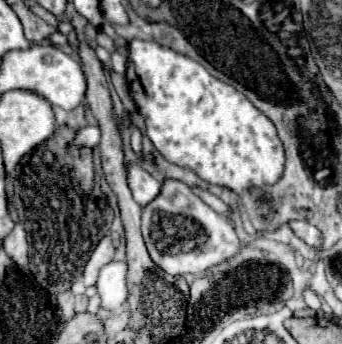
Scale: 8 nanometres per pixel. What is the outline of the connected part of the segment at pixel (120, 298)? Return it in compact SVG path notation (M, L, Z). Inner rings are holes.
M111 262L101 268L97 280L97 292L101 296L101 308L113 312L123 306L127 298L127 264Z

